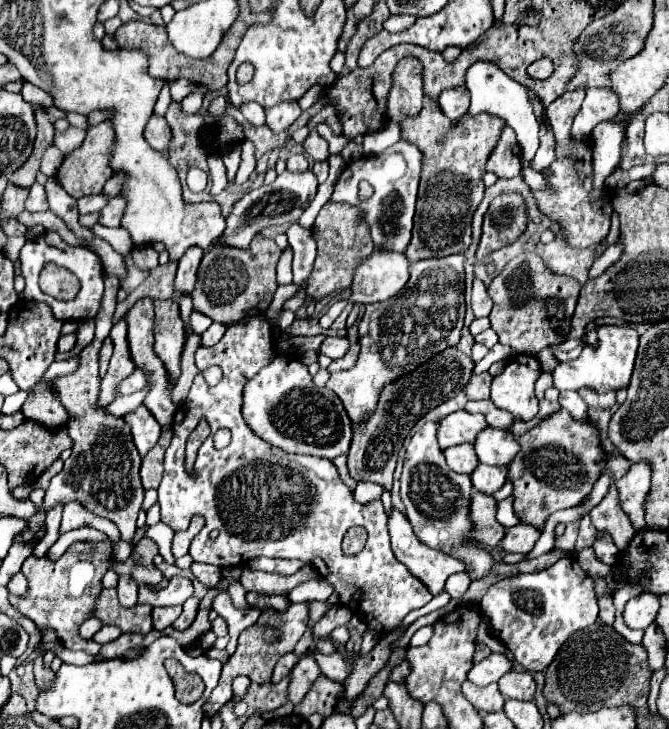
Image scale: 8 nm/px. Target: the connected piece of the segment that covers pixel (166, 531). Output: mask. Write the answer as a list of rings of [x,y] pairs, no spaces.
[[[160,521],[156,525],[150,526],[144,535],[156,542],[159,554],[163,556],[167,563],[172,565],[175,565],[175,558],[171,552],[174,533],[168,525]]]

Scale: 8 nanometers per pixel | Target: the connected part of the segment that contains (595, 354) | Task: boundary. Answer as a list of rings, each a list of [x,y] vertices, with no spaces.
[[[602,326],[598,328],[598,340],[600,346],[594,350],[592,346],[584,346],[582,354],[576,360],[558,364],[552,370],[554,386],[558,390],[580,390],[580,388],[592,388],[600,394],[604,392],[618,392],[620,388],[626,388],[632,376],[636,348],[638,348],[638,332],[634,328],[622,328],[622,326]]]

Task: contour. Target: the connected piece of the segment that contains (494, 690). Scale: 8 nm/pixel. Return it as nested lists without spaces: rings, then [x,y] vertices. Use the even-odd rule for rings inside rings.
[[[466,680],[462,684],[462,692],[470,700],[470,704],[480,712],[498,712],[504,706],[504,696],[500,694],[496,684],[488,684],[488,686],[480,688]]]

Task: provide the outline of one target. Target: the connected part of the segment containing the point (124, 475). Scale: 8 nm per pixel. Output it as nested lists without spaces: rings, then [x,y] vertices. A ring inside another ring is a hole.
[[[102,270],[102,278],[104,280],[104,294],[101,300],[101,306],[98,313],[94,317],[96,330],[92,344],[88,344],[80,356],[78,356],[78,368],[72,374],[64,374],[64,376],[56,376],[52,380],[52,388],[58,392],[58,398],[62,402],[62,406],[72,416],[68,422],[68,433],[74,446],[72,446],[72,456],[64,462],[64,470],[52,478],[50,488],[46,490],[46,498],[44,498],[44,508],[50,510],[56,502],[68,504],[70,500],[78,500],[80,504],[86,506],[86,510],[104,516],[108,520],[112,520],[118,530],[122,540],[130,542],[136,534],[136,514],[138,514],[138,484],[140,484],[140,454],[132,442],[132,434],[128,424],[122,418],[114,418],[108,416],[102,408],[96,408],[96,398],[100,392],[100,378],[98,378],[98,352],[102,347],[104,340],[109,336],[113,326],[113,317],[117,305],[117,294],[120,288],[119,279],[108,274],[106,270]]]

